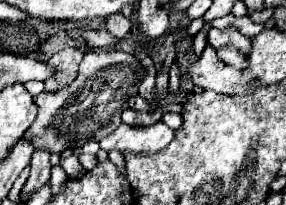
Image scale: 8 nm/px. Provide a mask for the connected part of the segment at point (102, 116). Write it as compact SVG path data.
M122 49L112 51L88 51L80 63L78 79L60 93L40 93L34 97L38 105L38 117L32 127L24 133L34 149L48 149L62 153L68 147L82 145L84 141L100 141L122 125L122 113L130 107L130 99L138 93L146 69L134 53Z

